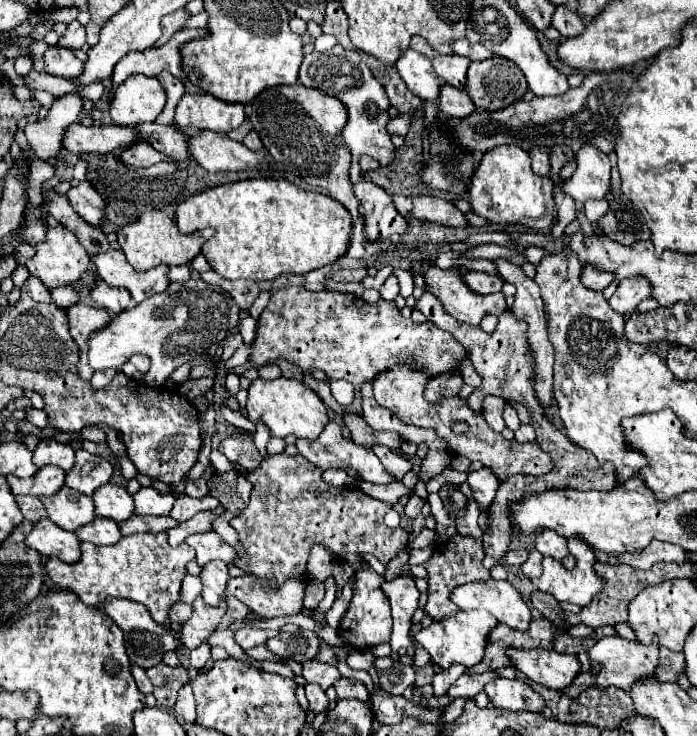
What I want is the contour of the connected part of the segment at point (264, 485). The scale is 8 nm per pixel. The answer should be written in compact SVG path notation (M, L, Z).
M267 455L261 465L245 475L253 483L251 491L251 501L247 507L239 511L231 519L231 525L239 533L239 543L245 549L245 557L237 555L233 559L233 565L239 567L243 573L253 575L255 579L265 579L273 583L275 587L281 587L281 583L289 579L305 579L307 575L307 561L309 561L309 551L313 545L323 545L327 551L331 551L339 561L345 561L349 553L357 555L373 555L377 557L383 565L389 565L391 559L403 553L403 549L409 545L411 533L403 527L389 529L383 523L383 515L393 507L393 503L385 503L379 499L373 499L359 491L357 487L333 487L327 485L321 479L321 469L313 467L303 455Z

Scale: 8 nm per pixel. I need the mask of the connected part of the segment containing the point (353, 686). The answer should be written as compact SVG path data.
M337 679L337 683L333 683L337 697L339 699L359 699L359 701L369 701L369 691L365 687L365 683L355 681L355 679Z

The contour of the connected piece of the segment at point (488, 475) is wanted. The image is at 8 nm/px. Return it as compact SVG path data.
M483 467L479 471L471 471L467 481L471 485L473 499L481 507L489 507L493 503L493 497L497 493L497 487L499 487L499 479L493 475L493 471L489 471L489 467Z

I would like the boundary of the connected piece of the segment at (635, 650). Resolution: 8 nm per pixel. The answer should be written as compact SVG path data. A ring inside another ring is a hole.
M611 635L605 639L599 639L589 651L587 651L589 659L591 659L591 667L599 667L599 673L595 673L595 687L619 687L623 691L629 691L629 687L633 685L635 679L645 677L645 675L655 675L653 669L657 665L659 659L659 647L657 643L639 643L639 641L629 641L623 639L619 635Z

